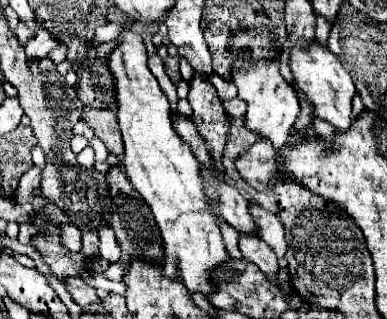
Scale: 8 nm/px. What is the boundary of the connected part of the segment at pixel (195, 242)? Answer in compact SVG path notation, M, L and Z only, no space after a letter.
M122 30L118 36L118 46L112 48L108 54L108 70L114 80L114 90L116 90L116 112L118 112L118 122L122 130L122 140L124 140L124 154L120 164L124 166L130 182L134 188L138 188L138 194L150 204L152 214L162 230L162 242L168 258L176 258L176 266L180 270L180 278L188 292L202 292L210 294L212 290L212 280L210 280L210 270L224 262L228 258L224 240L216 222L216 214L208 204L208 198L204 196L202 180L200 180L200 164L194 158L192 150L178 138L176 130L172 128L170 120L170 102L166 94L160 90L158 80L148 68L148 52L142 42L142 36L134 30Z

